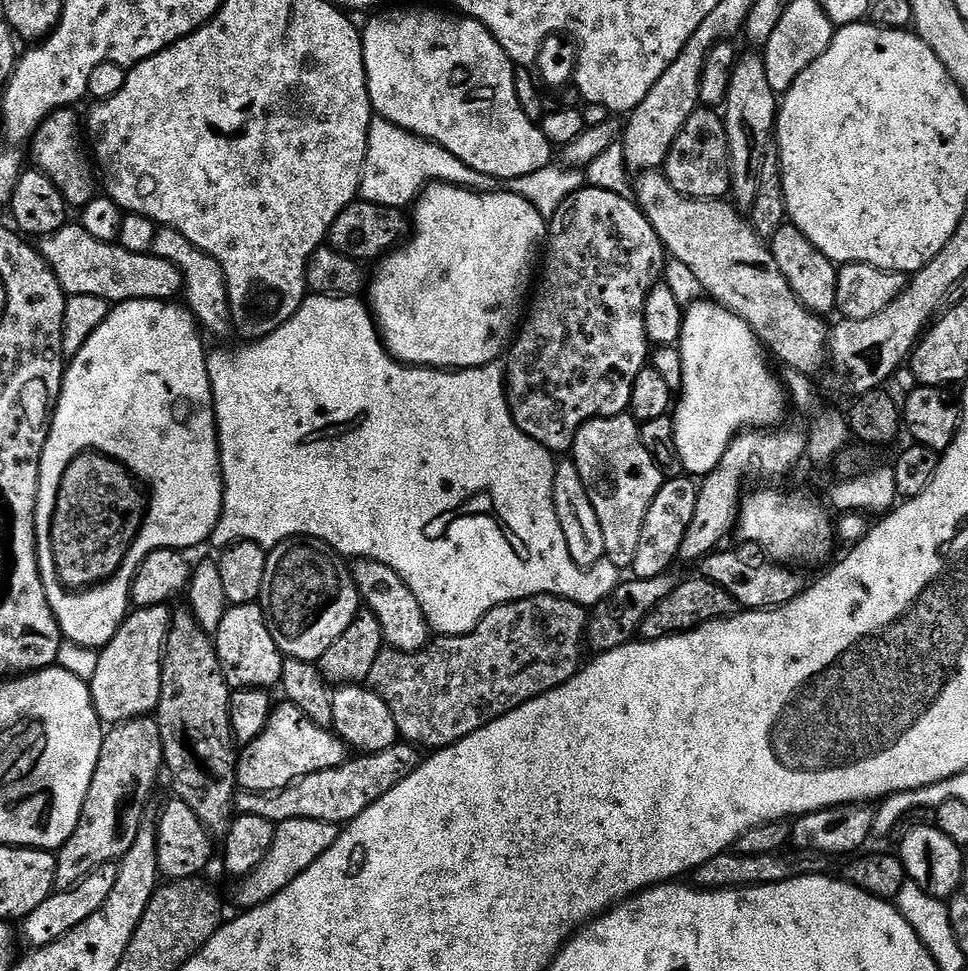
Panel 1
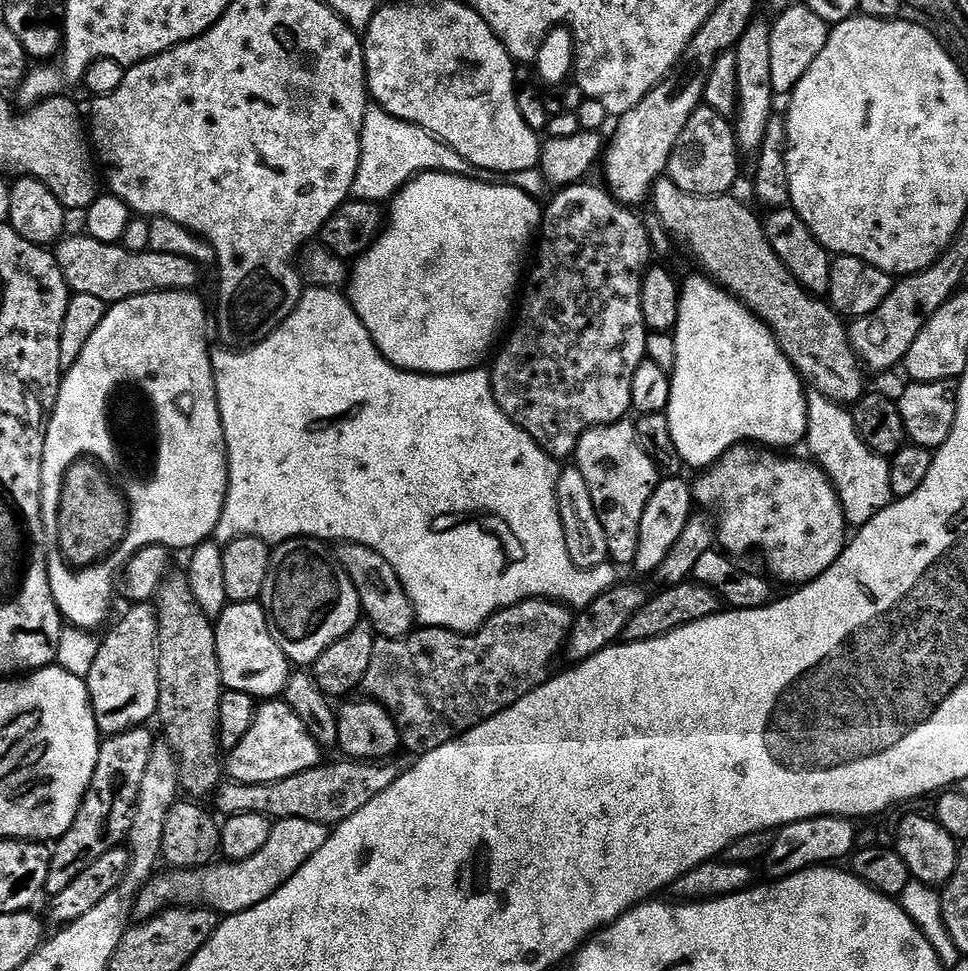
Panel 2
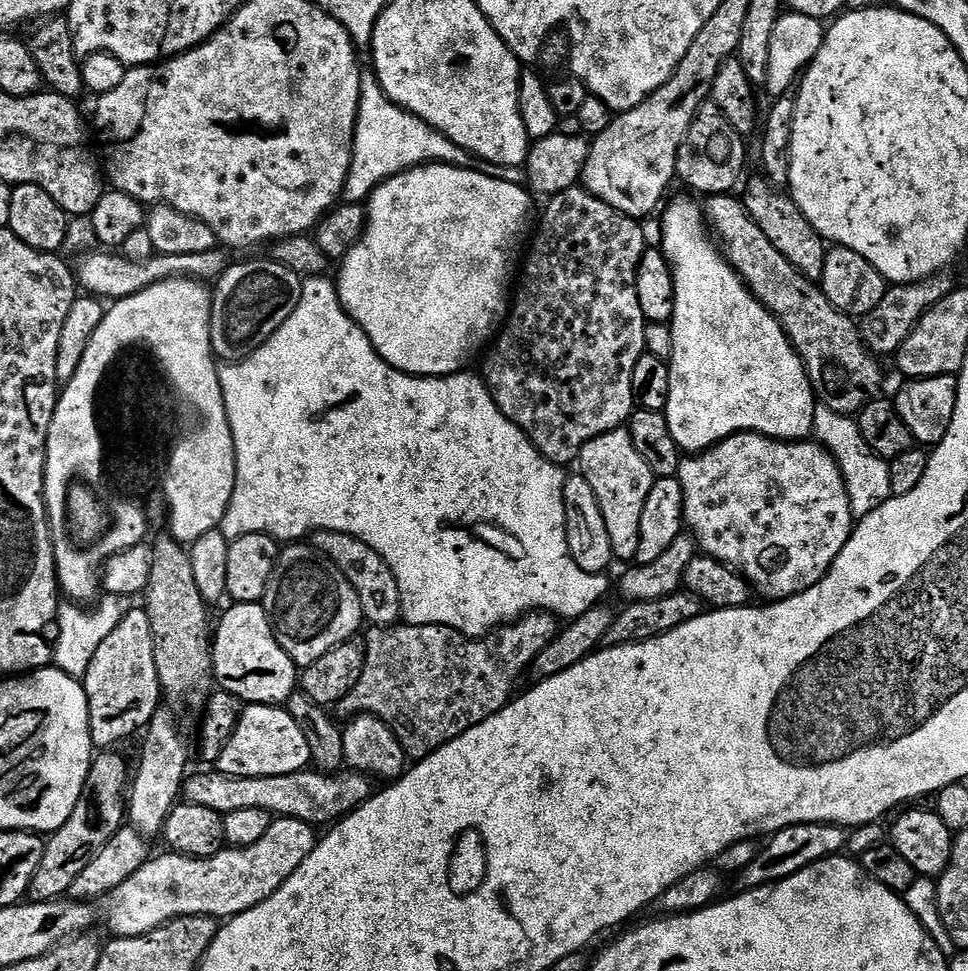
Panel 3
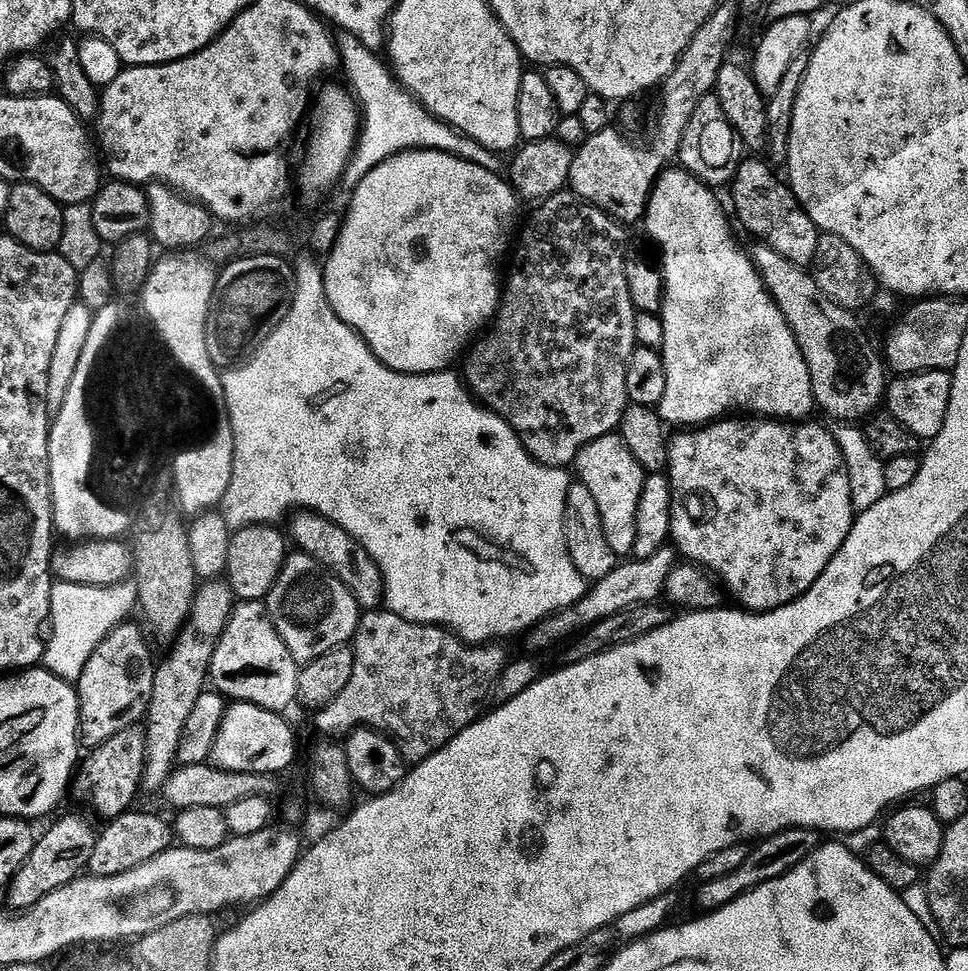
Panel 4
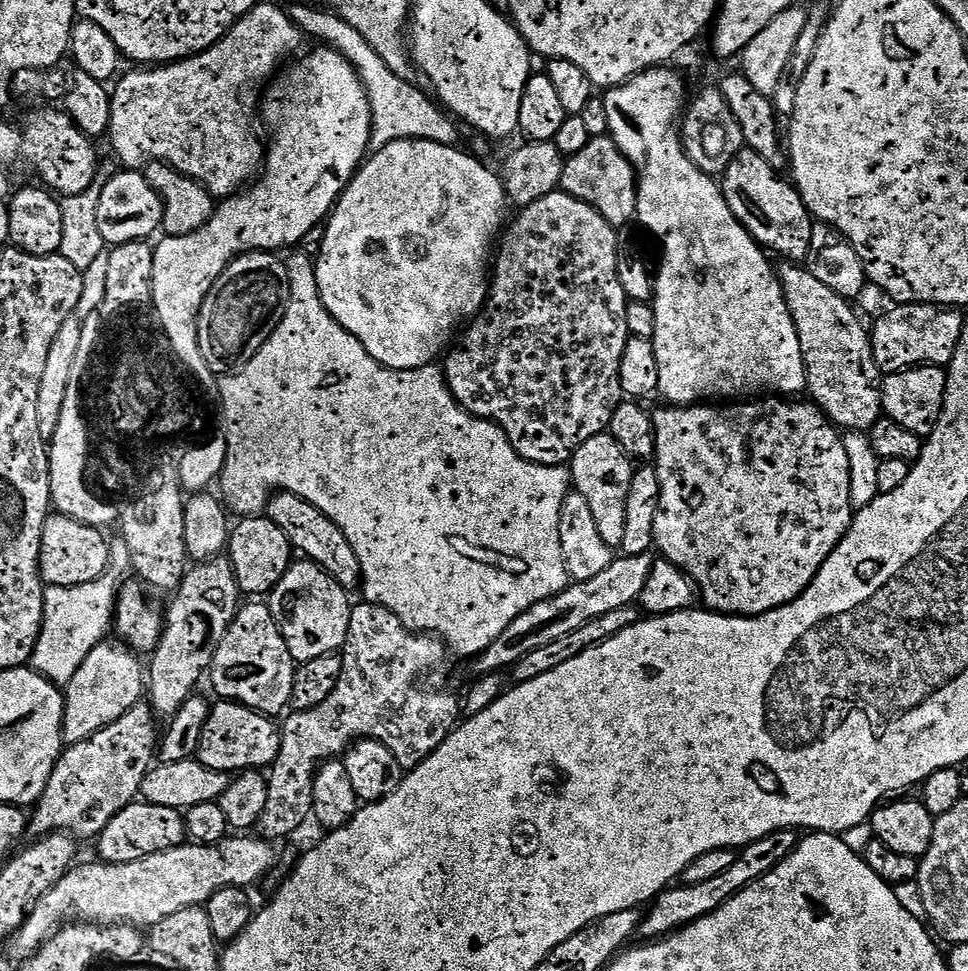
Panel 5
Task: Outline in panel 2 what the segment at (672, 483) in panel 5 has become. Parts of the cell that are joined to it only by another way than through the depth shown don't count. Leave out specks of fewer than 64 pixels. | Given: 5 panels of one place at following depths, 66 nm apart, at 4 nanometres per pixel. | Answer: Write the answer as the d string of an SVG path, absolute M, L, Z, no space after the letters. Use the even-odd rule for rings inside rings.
M737 446L711 468L701 471L692 484L695 503L704 508L714 508L718 544L725 553L752 552L757 548L764 552L767 575L773 581L781 580L791 586L803 586L819 578L840 557L846 543L846 523L843 508L835 492L835 486L827 474L815 462L783 460L783 455L759 456L752 446Z

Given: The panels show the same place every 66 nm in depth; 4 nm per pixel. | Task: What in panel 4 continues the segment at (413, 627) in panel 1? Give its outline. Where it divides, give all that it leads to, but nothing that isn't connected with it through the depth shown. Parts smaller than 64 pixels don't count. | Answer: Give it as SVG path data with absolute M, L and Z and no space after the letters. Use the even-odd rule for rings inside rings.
M307 510L299 511L292 522L291 539L301 551L315 560L317 565L328 569L351 590L361 609L375 611L384 602L384 585L380 568L370 557L365 547L357 542L352 535L346 533L337 523L330 522L322 515Z

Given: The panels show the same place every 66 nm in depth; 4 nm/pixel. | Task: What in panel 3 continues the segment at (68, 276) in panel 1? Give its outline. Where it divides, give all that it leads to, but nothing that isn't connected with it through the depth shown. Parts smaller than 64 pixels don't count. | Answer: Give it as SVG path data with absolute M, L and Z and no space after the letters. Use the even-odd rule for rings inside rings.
M220 246L214 250L206 250L206 254L154 254L149 260L128 260L112 250L93 250L79 257L80 265L75 265L74 275L85 293L115 302L125 300L128 296L138 294L163 280L172 280L175 276L184 276L187 280L215 282L230 266L227 255L229 253Z

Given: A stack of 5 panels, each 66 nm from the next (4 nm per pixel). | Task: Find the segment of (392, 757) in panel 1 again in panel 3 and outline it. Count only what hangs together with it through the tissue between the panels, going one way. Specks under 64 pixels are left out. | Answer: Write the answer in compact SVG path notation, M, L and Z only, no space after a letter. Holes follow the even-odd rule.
M219 770L204 771L208 772L200 772L197 776L192 774L185 779L183 799L189 804L206 806L221 814L238 810L266 810L276 818L289 816L313 826L328 826L355 808L362 807L374 795L372 777L355 770L341 770L335 774L305 770L270 778L234 778Z

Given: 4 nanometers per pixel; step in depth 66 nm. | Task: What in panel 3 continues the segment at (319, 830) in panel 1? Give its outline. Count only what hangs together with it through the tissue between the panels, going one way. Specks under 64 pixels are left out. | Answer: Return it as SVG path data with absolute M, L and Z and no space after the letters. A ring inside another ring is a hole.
M285 816L273 819L270 830L258 842L245 848L225 847L224 851L214 854L208 860L175 854L160 856L157 860L156 857L150 858L130 878L126 878L126 882L122 882L118 890L107 896L108 909L105 910L104 916L108 919L111 935L118 937L150 934L164 924L183 916L231 918L266 902L266 898L270 898L270 894L279 890L291 878L294 870L298 870L298 866L306 862L306 858L318 843L316 832L317 829L313 825Z

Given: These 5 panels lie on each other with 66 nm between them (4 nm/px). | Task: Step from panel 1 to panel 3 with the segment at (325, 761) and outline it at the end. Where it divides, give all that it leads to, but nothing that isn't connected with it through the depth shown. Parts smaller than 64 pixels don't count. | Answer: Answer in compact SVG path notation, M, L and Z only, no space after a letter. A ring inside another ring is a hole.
M250 704L241 711L240 722L230 742L222 750L218 761L218 770L234 778L270 778L278 774L294 774L303 772L312 764L310 742L306 742L306 734L302 734L302 726L294 722L288 713L287 707L275 704Z

